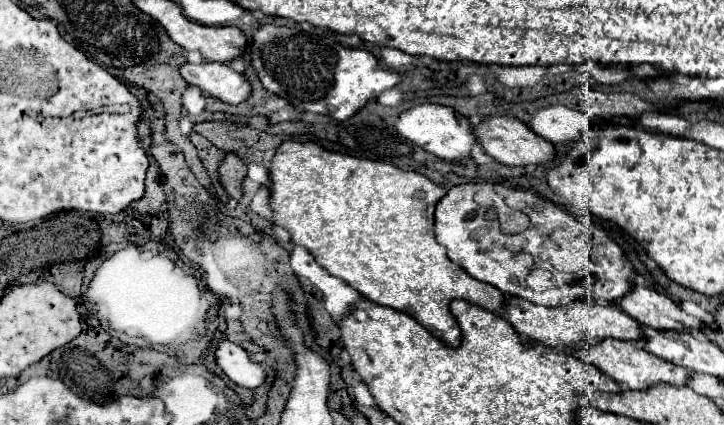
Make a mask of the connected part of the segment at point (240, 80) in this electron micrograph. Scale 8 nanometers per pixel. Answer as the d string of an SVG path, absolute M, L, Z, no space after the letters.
M207 62L207 64L183 64L181 76L191 84L197 86L209 96L219 98L225 104L241 104L251 96L251 84L247 78L227 64Z

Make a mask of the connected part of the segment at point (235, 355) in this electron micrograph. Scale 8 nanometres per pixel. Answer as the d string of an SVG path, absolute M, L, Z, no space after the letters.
M227 340L221 342L215 348L215 358L217 358L217 364L223 368L223 372L243 388L255 390L267 380L267 372L261 368L261 364L253 362L251 354L239 344L233 344Z

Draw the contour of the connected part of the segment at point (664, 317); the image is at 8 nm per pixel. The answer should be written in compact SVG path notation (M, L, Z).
M637 286L633 292L629 292L629 296L625 296L619 306L629 316L655 330L683 332L685 328L691 330L703 328L703 320L685 314L679 308L679 304L673 302L669 296L657 290L649 290L645 286Z

